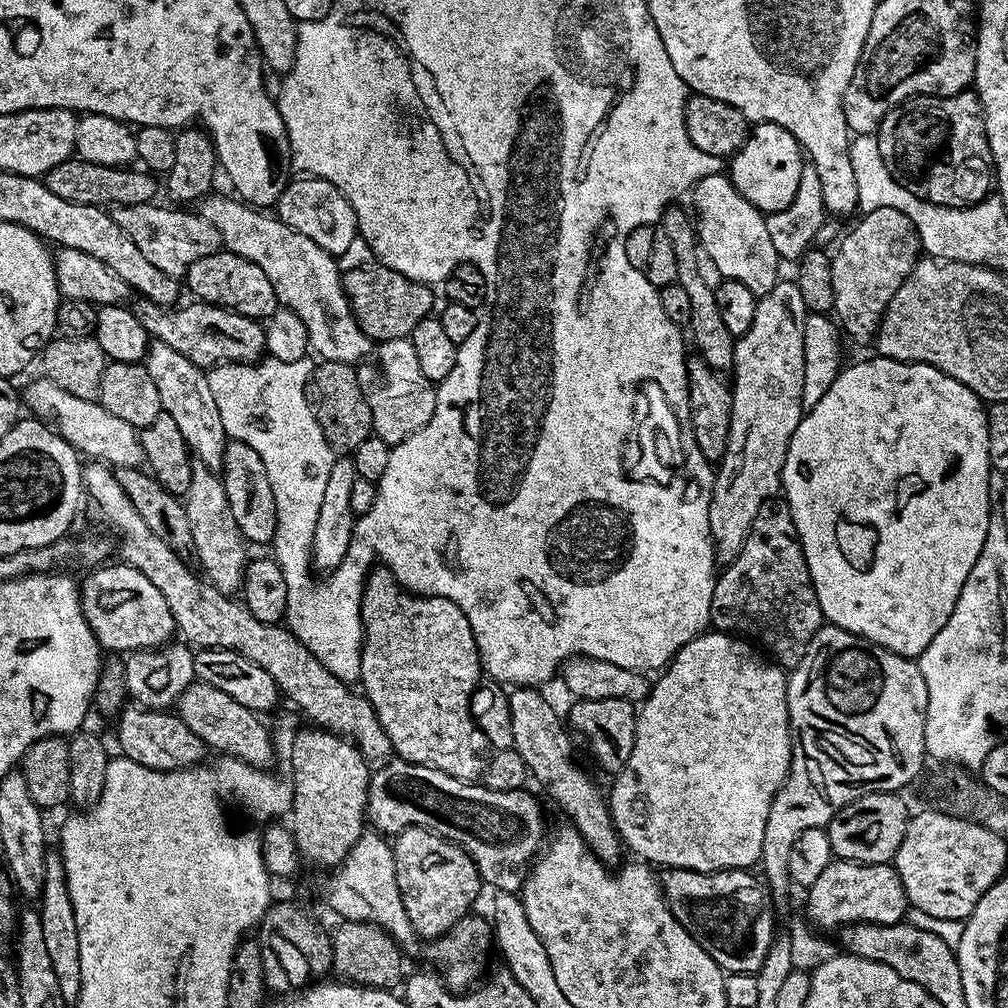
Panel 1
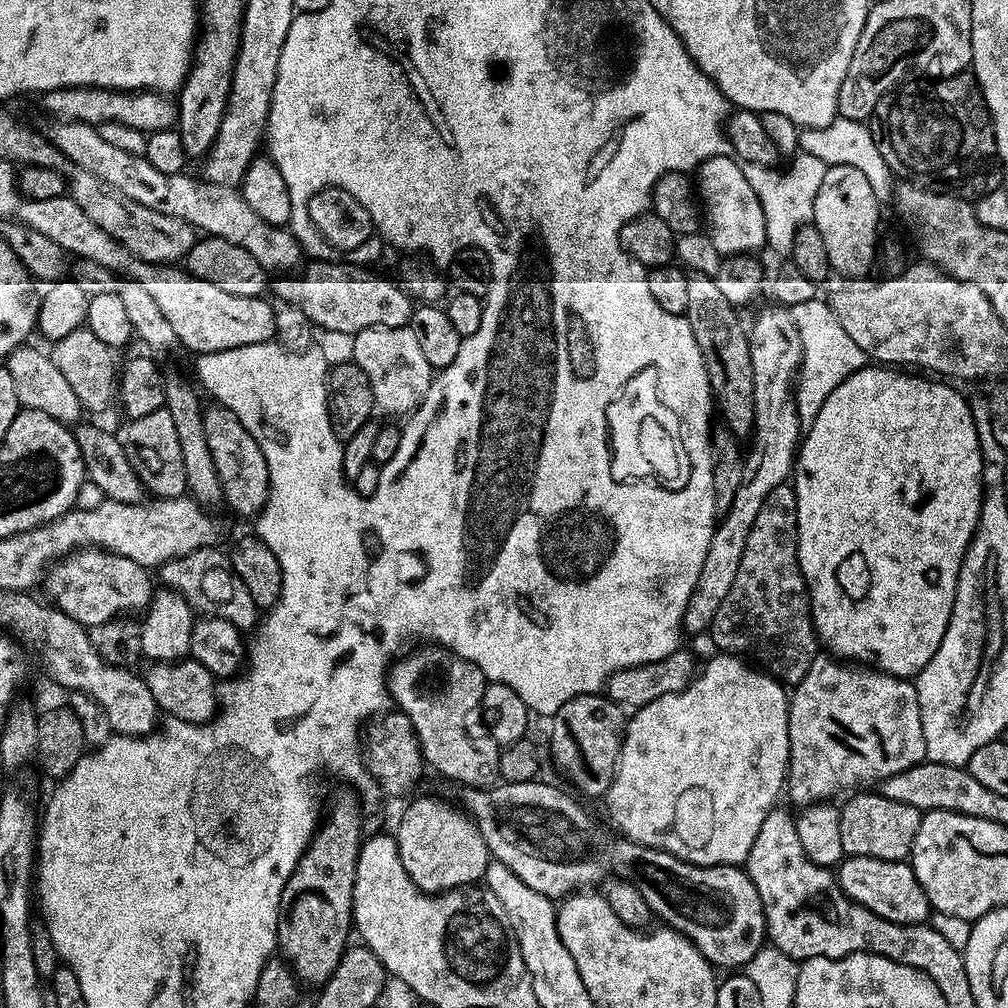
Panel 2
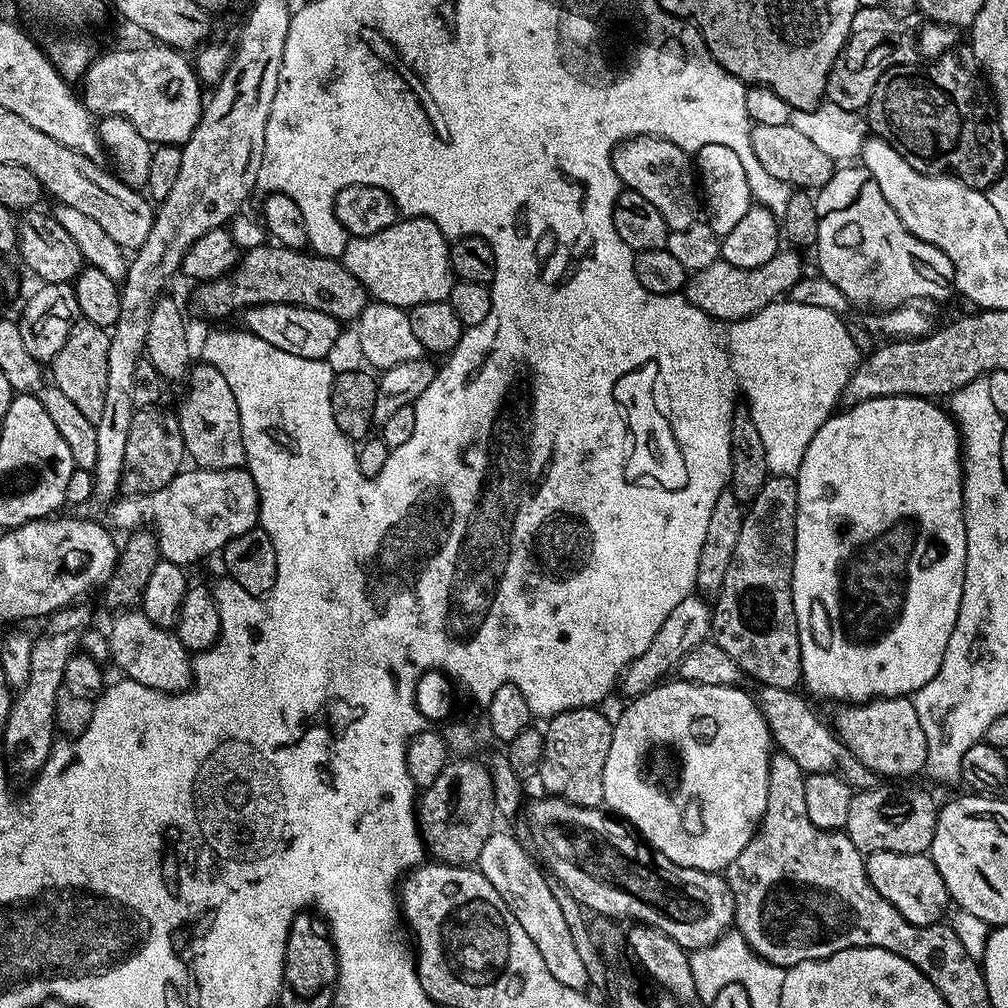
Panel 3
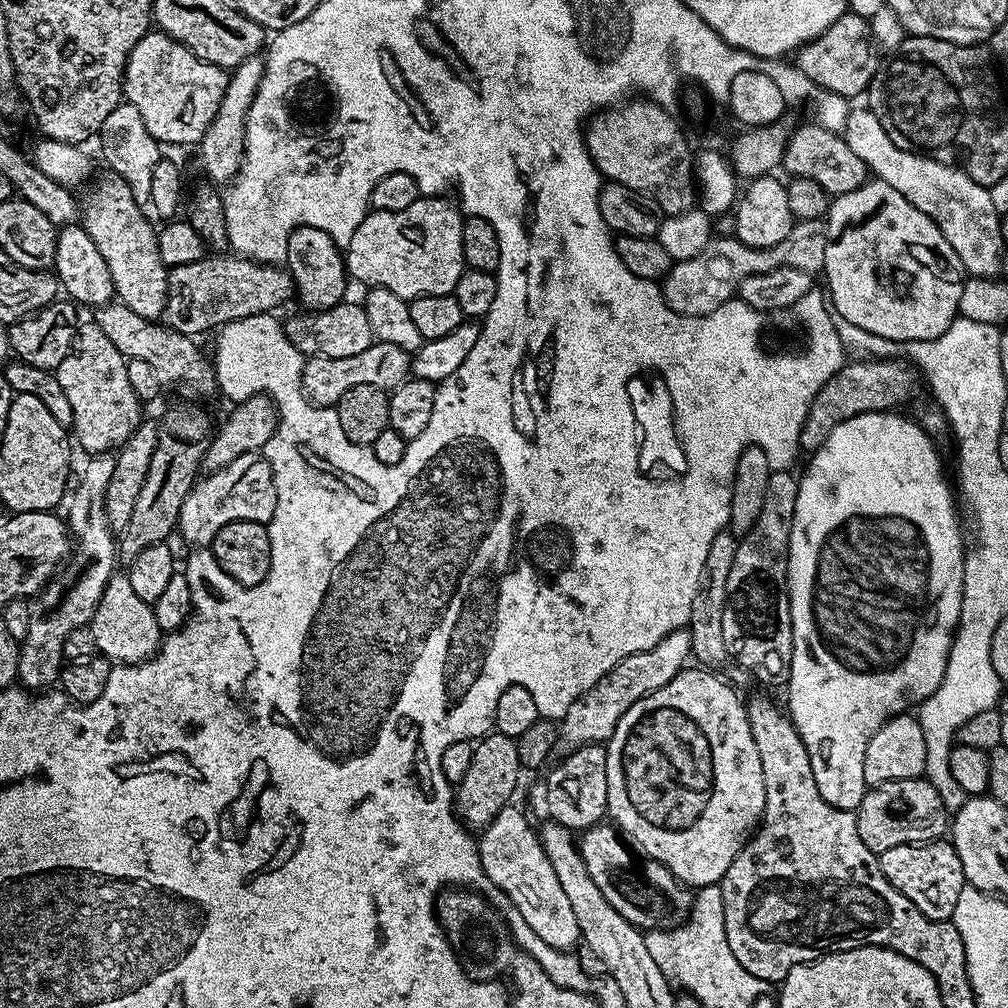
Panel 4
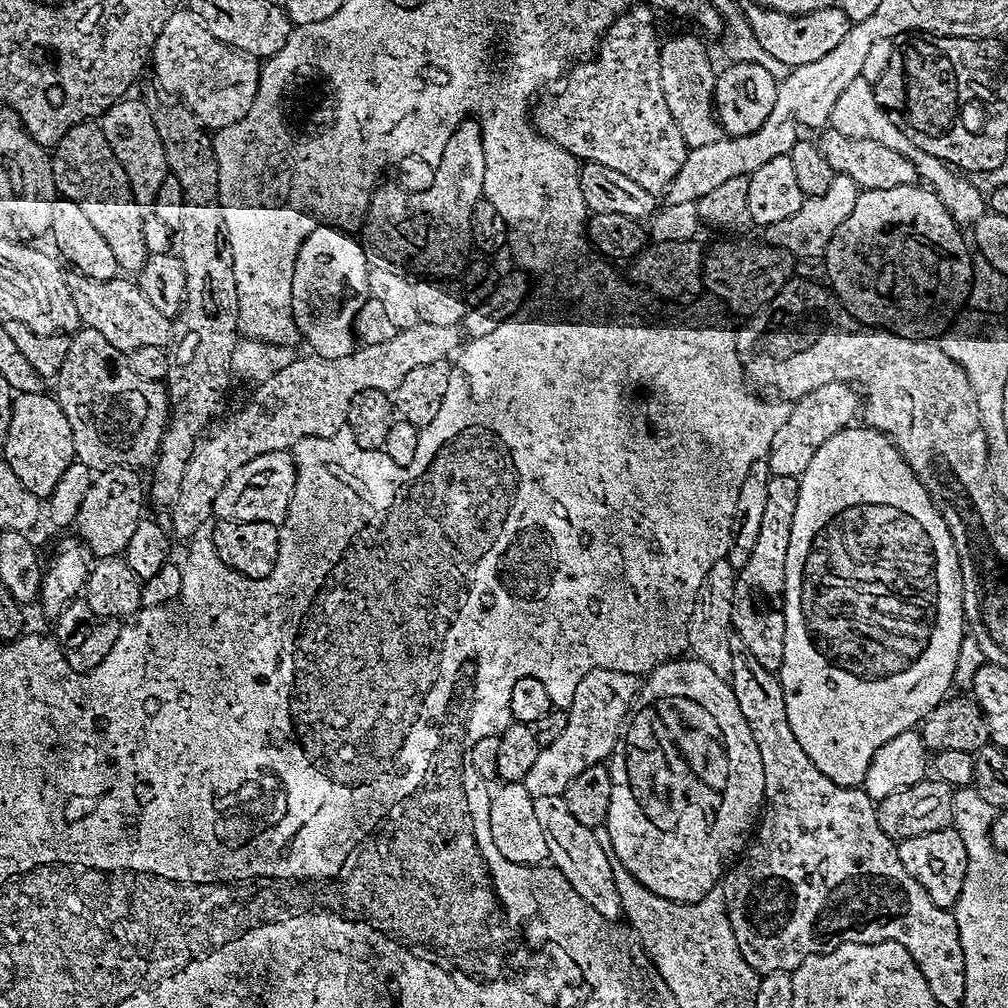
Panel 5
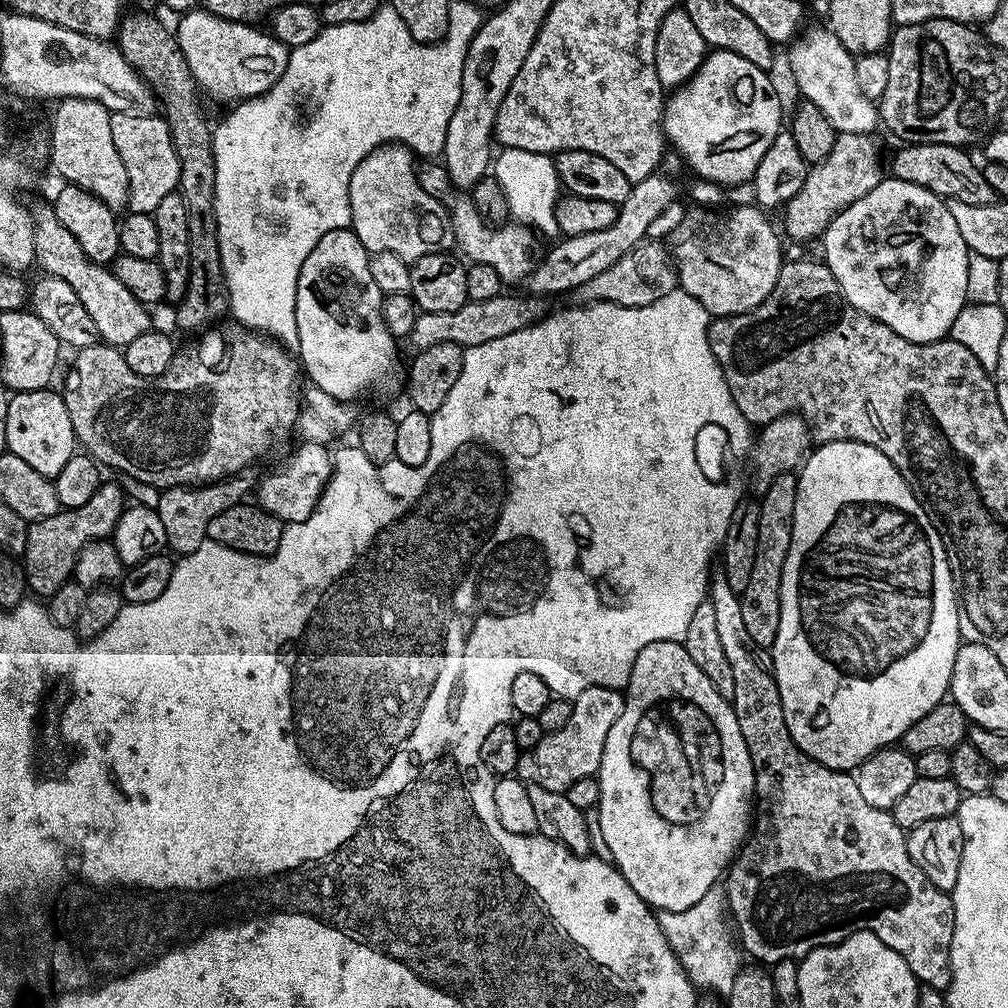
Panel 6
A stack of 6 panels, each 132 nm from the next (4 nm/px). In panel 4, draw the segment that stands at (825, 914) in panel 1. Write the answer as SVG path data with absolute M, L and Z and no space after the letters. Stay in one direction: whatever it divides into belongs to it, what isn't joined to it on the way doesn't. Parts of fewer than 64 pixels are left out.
M947 839L931 841L927 844L903 844L893 846L890 850L879 853L880 869L882 874L922 914L926 914L928 920L951 920L954 914L954 906L958 906L958 894L966 886L964 871L962 870L962 858L958 858L956 848Z

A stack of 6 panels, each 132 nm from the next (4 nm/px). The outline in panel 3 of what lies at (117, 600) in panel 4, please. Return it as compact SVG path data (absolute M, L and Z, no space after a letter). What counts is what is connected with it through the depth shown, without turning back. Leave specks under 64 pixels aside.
M120 610L113 616L112 625L106 628L108 655L127 679L163 692L185 692L192 687L193 657L169 629L159 628L140 610Z

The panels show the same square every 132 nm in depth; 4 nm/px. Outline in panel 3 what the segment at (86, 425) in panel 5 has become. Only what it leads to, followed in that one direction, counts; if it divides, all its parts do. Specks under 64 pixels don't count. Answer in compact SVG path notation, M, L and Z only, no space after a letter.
M86 319L74 322L62 350L50 361L52 368L51 383L55 384L74 406L78 406L81 414L95 422L102 418L102 398L106 398L106 358L110 354L109 329L98 326Z

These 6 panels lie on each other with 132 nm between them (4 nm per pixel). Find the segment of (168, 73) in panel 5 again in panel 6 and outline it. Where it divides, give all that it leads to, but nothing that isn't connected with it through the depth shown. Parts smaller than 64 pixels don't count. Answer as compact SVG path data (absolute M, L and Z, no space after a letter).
M193 10L179 17L180 25L174 28L174 35L182 54L188 63L190 74L205 93L220 100L243 102L254 96L263 96L282 78L288 65L290 49L272 35L271 31L259 32L256 26L239 20L227 20L207 10Z

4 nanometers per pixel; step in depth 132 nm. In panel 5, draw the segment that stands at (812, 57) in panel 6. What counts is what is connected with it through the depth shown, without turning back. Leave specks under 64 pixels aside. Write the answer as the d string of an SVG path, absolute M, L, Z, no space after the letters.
M858 78L850 82L846 86L846 90L842 92L842 97L834 104L834 109L831 110L831 118L829 127L832 127L840 134L850 138L865 138L870 141L882 142L882 146L887 146L890 150L897 150L900 154L909 158L912 166L916 169L917 177L925 185L932 187L936 196L942 202L944 207L951 213L953 219L960 226L971 225L976 222L978 217L983 216L986 211L985 195L973 186L961 173L958 173L954 168L945 164L944 161L934 158L933 155L918 149L918 146L911 142L910 138L898 130L889 119L889 116L882 106L877 101L875 87L866 82L865 79Z

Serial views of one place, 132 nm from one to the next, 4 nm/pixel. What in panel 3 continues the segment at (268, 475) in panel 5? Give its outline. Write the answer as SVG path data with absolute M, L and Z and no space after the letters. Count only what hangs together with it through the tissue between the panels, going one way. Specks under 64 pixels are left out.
M193 467L191 471L177 472L169 484L162 486L162 490L154 490L149 496L121 495L111 501L107 505L107 523L113 529L121 528L124 534L147 529L147 524L152 524L151 531L160 547L161 557L181 566L189 566L188 564L194 563L195 560L200 560L203 556L212 556L215 552L217 555L231 540L238 538L238 534L246 534L246 530L257 527L259 520L256 519L262 515L260 491L257 490L254 478L249 472L244 468L210 470L197 467Z

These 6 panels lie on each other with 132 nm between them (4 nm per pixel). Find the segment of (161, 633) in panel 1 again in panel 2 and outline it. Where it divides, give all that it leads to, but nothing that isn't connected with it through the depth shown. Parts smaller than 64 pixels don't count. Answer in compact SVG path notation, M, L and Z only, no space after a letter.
M85 546L60 557L44 573L42 589L45 592L43 595L55 607L74 618L74 622L90 629L125 614L143 613L151 602L154 591L154 585L148 576L151 576L149 569L138 562L130 562L130 558L122 558L118 553L106 552L102 548Z

